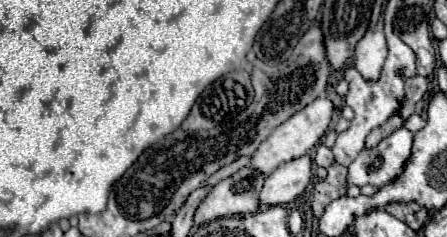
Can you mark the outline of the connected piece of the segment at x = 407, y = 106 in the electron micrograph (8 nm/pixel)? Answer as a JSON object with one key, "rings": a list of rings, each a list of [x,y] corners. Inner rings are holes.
{"rings":[[[412,76],[406,80],[406,96],[404,96],[404,102],[402,102],[402,108],[400,108],[400,114],[402,118],[408,118],[412,112],[414,112],[414,106],[418,100],[422,100],[422,96],[426,94],[428,90],[428,80],[424,76]]]}

